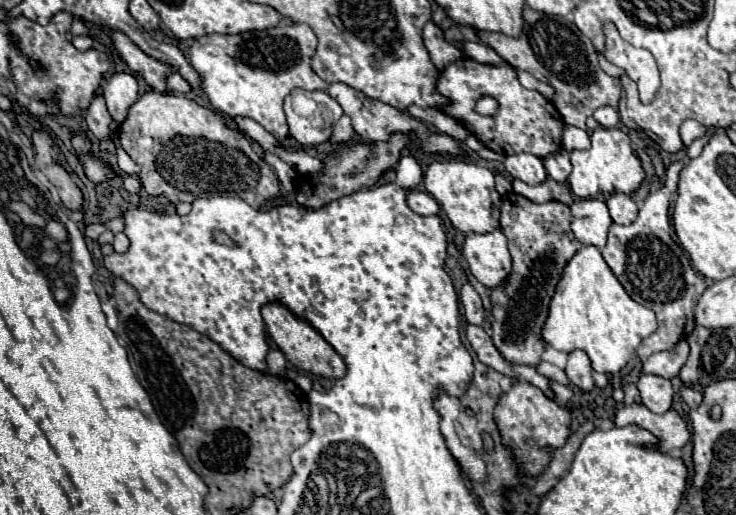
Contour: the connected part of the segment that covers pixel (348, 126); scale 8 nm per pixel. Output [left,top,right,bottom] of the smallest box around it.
[332,115,356,143]

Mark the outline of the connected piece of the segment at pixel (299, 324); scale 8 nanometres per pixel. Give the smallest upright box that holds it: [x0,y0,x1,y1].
[260,303,346,379]

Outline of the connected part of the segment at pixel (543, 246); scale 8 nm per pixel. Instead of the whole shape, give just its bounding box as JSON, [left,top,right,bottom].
[492,193,582,367]

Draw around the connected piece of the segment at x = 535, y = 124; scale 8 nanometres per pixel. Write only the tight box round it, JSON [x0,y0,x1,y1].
[438,57,564,157]

